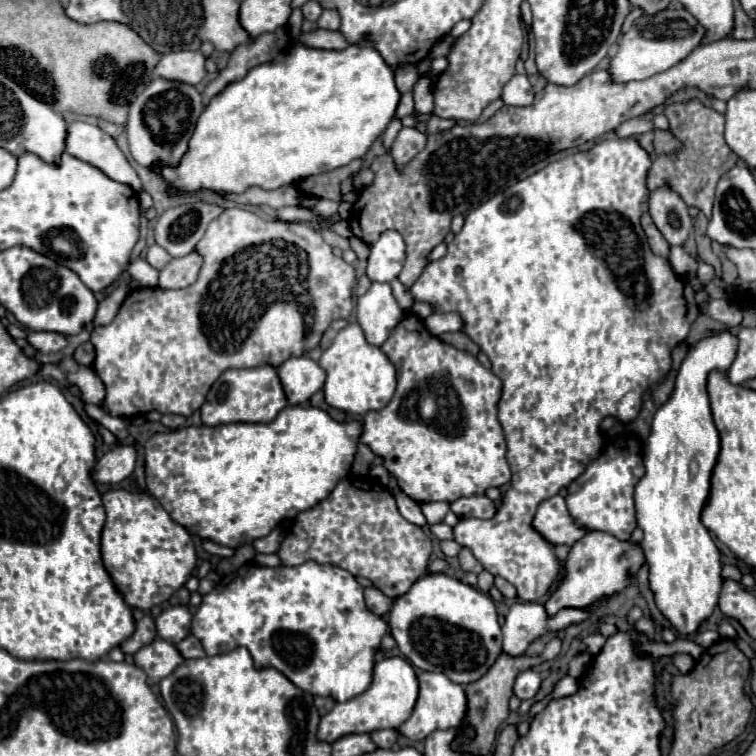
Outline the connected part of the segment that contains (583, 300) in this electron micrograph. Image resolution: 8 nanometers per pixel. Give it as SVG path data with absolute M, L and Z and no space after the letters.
M605 138L605 140L595 142L589 150L573 151L563 160L558 159L558 156L549 156L549 163L545 168L541 168L539 172L513 184L513 198L511 198L511 190L505 190L505 192L495 194L487 202L483 202L473 212L469 212L463 230L459 234L455 234L453 242L449 242L447 254L441 260L431 262L425 268L425 272L419 276L419 280L411 286L413 298L433 304L435 312L461 312L461 316L465 320L463 332L473 342L477 342L481 346L481 350L489 356L489 360L493 364L493 368L491 368L493 374L499 376L503 382L503 396L499 402L499 424L501 424L505 440L507 440L507 462L509 462L509 468L513 474L511 490L507 490L507 494L503 498L503 506L495 514L495 518L491 518L491 520L481 520L481 518L459 520L453 526L453 538L457 544L467 546L487 572L509 580L517 590L517 598L523 602L537 602L541 596L545 596L561 570L557 556L553 552L553 546L539 532L535 532L531 526L537 506L543 500L559 494L561 488L569 486L585 470L585 466L593 458L599 456L599 452L601 452L599 424L605 416L615 416L621 422L633 422L637 418L637 414L641 410L643 392L651 384L659 382L669 372L671 350L679 342L685 340L685 336L689 334L689 328L691 328L691 322L687 318L685 282L671 272L671 268L667 266L667 262L661 256L655 256L651 252L651 248L647 244L647 236L645 236L641 222L639 222L641 214L647 212L647 208L649 208L647 206L649 204L649 190L647 190L645 180L647 180L647 172L649 172L651 164L653 162L651 162L649 154L639 146L639 142L635 138Z

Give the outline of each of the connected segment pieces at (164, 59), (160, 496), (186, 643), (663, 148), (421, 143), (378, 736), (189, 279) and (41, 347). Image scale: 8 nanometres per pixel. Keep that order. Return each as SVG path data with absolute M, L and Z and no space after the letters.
M181 50L163 54L153 70L153 78L167 78L173 82L187 82L191 86L199 84L205 76L205 56L197 50Z
M287 406L283 408L277 418L273 422L267 424L247 424L247 422L237 422L237 424L221 424L221 426L187 426L187 428L179 428L167 434L155 434L147 440L145 444L145 474L147 474L147 488L149 492L161 502L161 506L169 512L169 516L181 524L183 528L187 528L191 534L197 534L201 538L209 538L217 544L223 546L231 546L237 548L241 544L251 544L255 538L263 538L267 536L281 520L285 518L295 518L299 512L309 510L311 506L319 504L323 498L327 498L327 494L331 494L331 490L337 486L339 480L343 480L353 464L353 456L357 452L357 442L359 436L363 432L363 422L353 420L353 422L335 422L325 410L315 408L315 406Z
M193 634L183 638L183 642L177 642L175 646L177 646L177 650L183 658L203 658L205 656L205 650L203 650L201 642Z
M655 128L653 134L655 134L653 144L655 144L655 152L657 154L667 154L667 152L673 152L673 150L679 148L679 142L673 138L673 134L669 130Z
M403 128L391 146L391 156L395 164L399 168L405 166L415 154L419 154L425 148L425 142L427 142L427 136L417 128Z
M375 730L369 734L375 746L379 748L391 748L397 742L397 732L395 730Z
M191 252L183 258L173 258L161 272L159 272L159 288L163 290L179 290L187 288L197 280L201 268L201 256Z
M29 332L27 340L31 346L35 346L39 352L43 354L53 354L53 352L61 352L67 344L63 334L57 332Z

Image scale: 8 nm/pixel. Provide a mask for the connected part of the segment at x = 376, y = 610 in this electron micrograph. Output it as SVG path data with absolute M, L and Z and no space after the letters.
M365 588L365 604L367 604L367 608L373 614L377 614L377 616L387 614L389 608L391 608L391 602L393 600L387 598L381 590L377 590L377 588Z

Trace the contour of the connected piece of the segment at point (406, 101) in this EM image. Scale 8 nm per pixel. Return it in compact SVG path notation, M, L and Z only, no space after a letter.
M409 90L409 92L405 92L403 96L401 96L401 102L399 102L399 108L397 108L397 116L399 118L403 118L403 116L409 116L409 114L413 114L413 90Z

